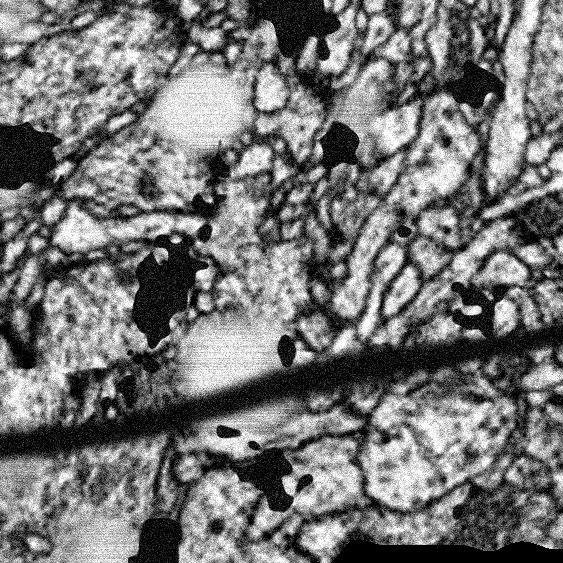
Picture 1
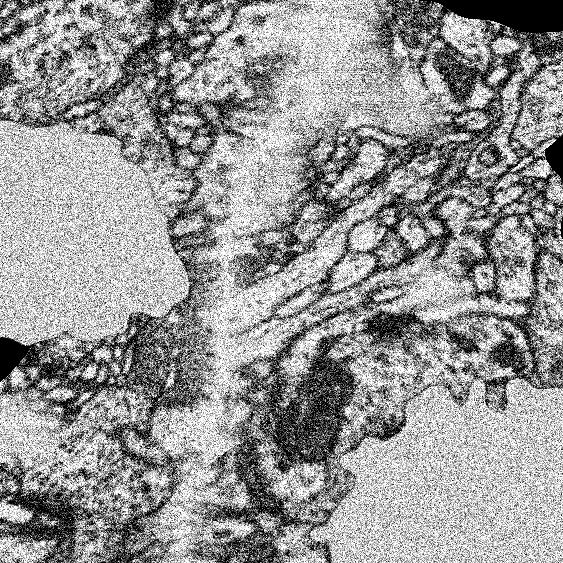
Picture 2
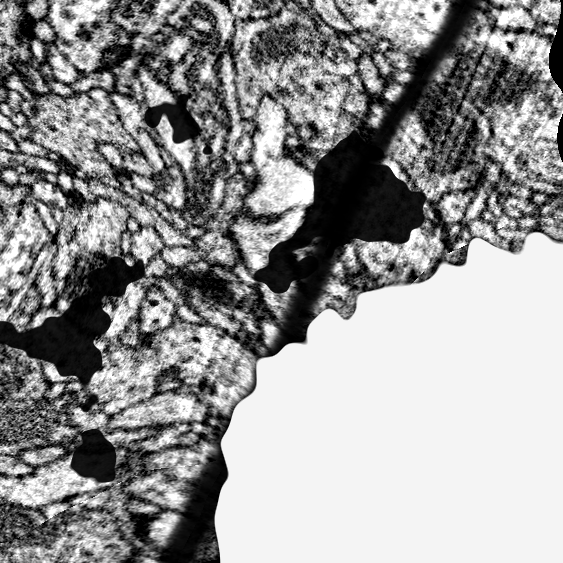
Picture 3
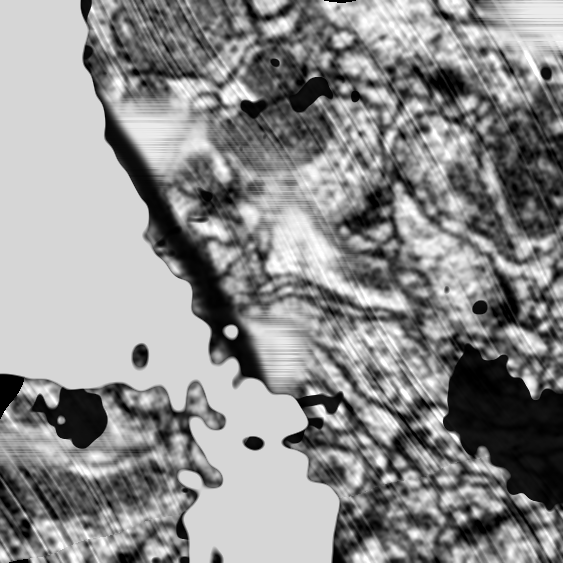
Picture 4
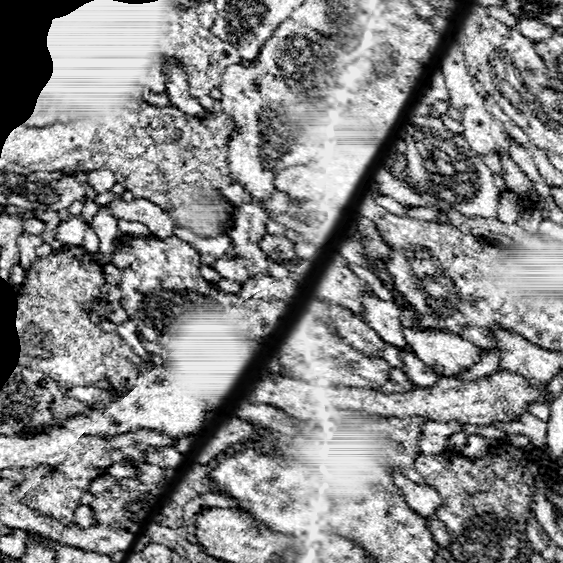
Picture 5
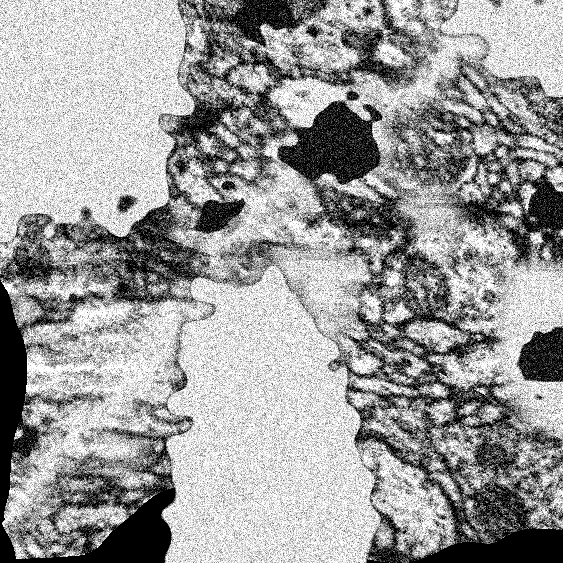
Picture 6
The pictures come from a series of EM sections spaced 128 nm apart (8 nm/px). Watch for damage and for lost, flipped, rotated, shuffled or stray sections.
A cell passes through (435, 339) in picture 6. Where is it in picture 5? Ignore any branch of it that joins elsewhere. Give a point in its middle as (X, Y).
(446, 352)

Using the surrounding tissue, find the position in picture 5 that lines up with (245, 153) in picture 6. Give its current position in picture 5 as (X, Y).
(306, 251)

